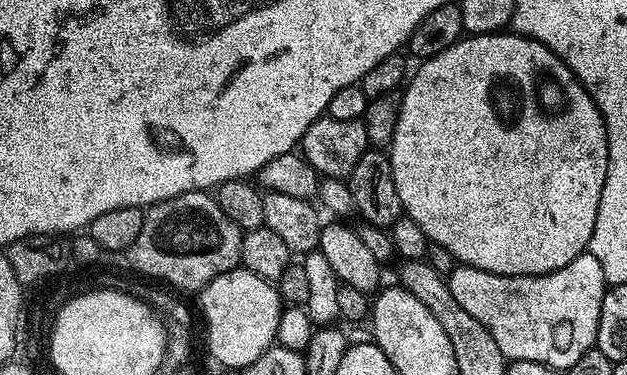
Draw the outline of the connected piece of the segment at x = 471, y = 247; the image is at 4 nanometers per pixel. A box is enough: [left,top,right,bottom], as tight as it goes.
[387,31,609,276]

